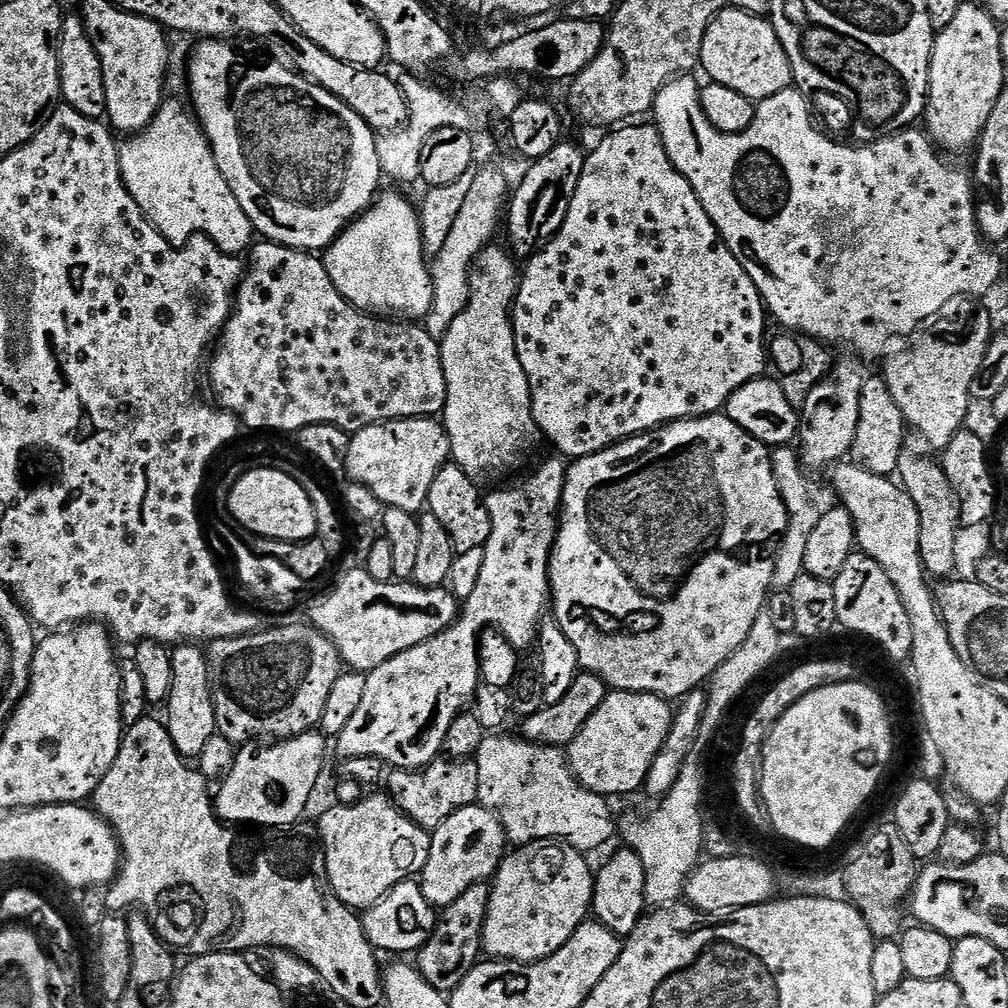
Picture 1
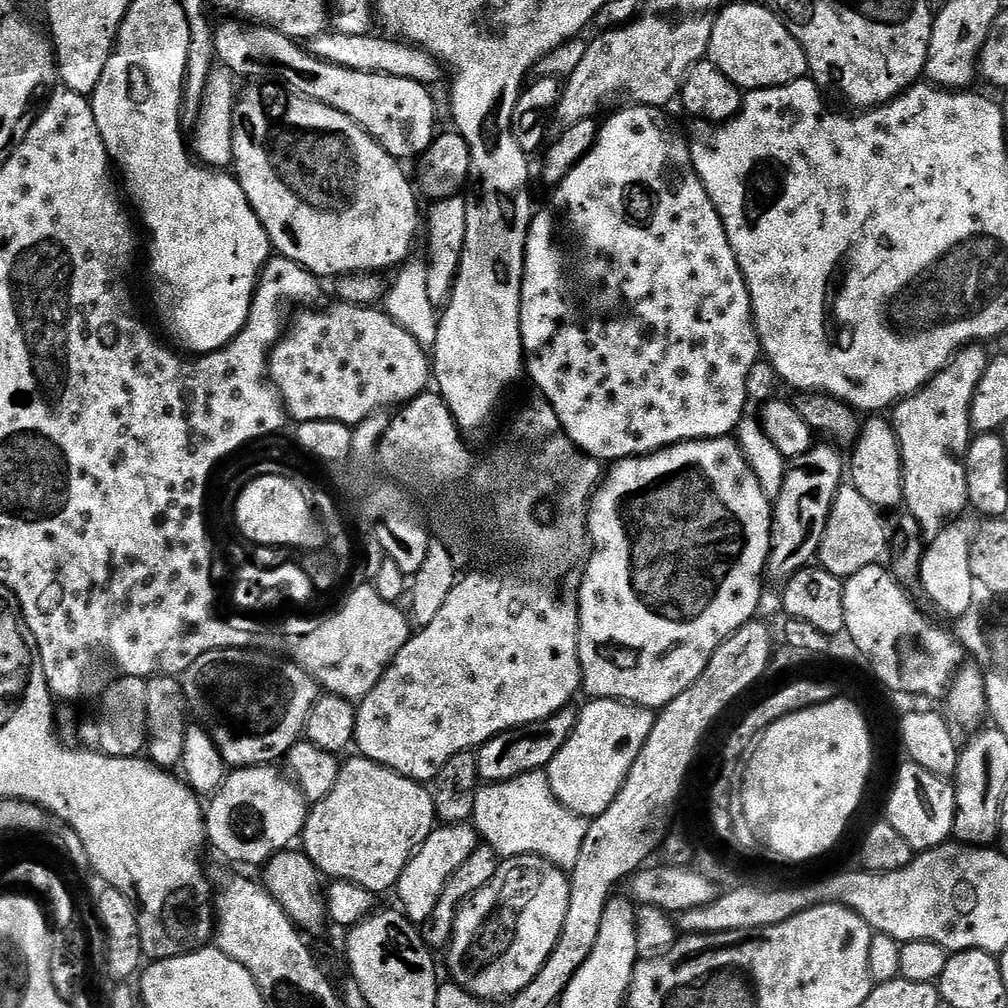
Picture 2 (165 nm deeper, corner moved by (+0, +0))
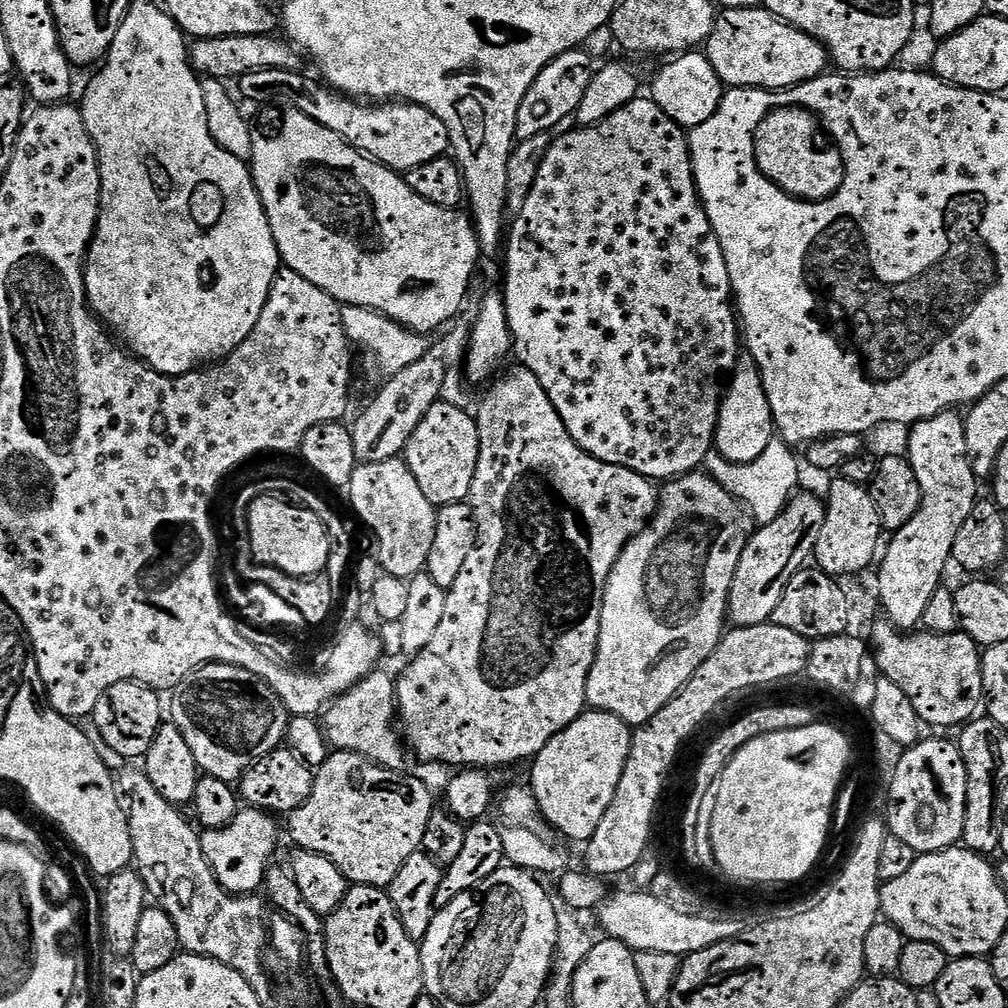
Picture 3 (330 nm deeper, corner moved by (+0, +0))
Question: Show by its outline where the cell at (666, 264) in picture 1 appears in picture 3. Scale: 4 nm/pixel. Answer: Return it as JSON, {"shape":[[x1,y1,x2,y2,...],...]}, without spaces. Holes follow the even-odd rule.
{"shape":[[651,98,632,100,601,124,593,128,577,127,575,131,553,139,546,158,542,158,542,170,538,170,538,179,534,181,534,190,530,190,530,198,526,198,526,206,522,206,510,224,502,295,512,331,514,356,542,382,542,390,546,390,550,402,554,402,554,410,558,410,566,430,570,430,570,438,574,438,579,448,602,462,634,470,647,480,675,480,687,472,697,471,713,451,720,401,742,356,742,328,734,311,726,258,696,190,685,129,679,128]]}

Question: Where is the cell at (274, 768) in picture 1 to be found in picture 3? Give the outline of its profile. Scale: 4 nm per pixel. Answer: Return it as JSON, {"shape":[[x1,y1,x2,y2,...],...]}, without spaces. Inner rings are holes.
{"shape":[[244,806,226,826,200,832,202,854,227,892,247,896,261,891,264,873,273,863,272,855,276,852,276,824,272,820,275,819,269,813]]}

